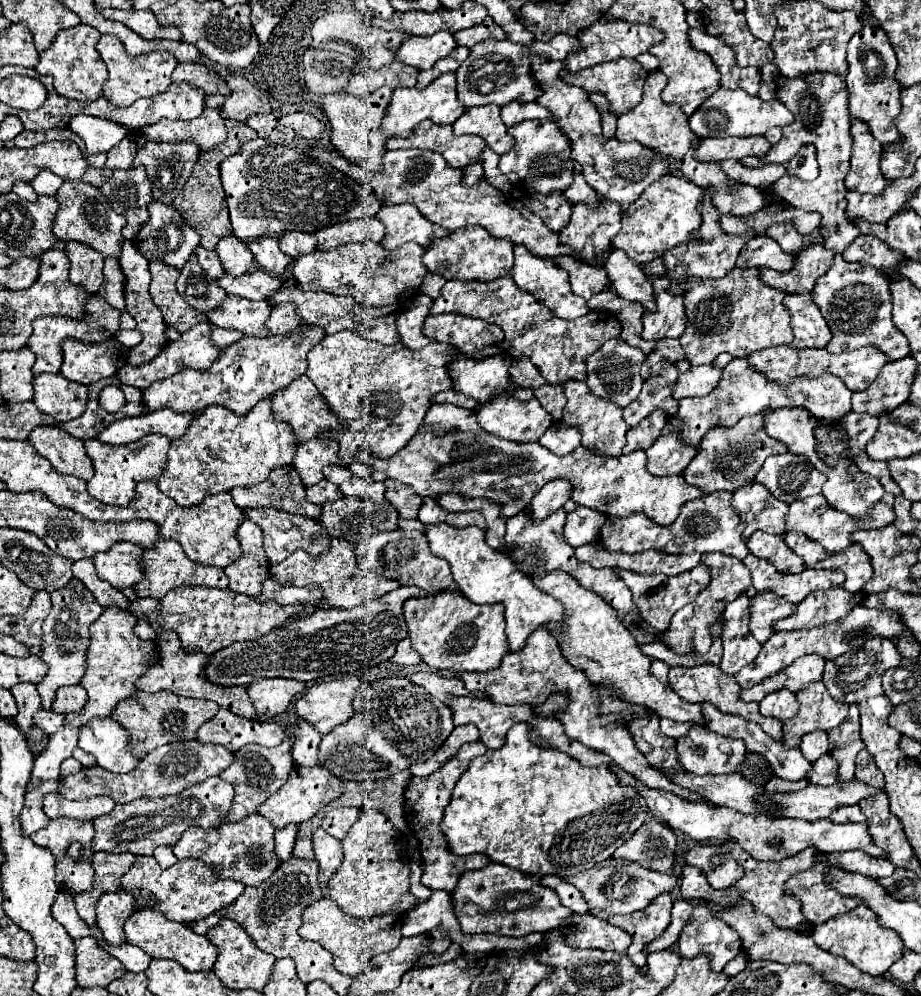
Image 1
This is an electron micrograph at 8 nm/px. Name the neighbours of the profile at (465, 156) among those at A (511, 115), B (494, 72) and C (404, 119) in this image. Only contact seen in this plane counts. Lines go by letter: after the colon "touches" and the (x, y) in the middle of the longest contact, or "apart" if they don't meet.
A: apart
B: apart
C: touches (418, 125)

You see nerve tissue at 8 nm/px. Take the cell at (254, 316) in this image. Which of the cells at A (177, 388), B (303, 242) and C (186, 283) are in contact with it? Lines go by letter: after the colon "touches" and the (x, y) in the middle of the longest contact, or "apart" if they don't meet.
A: touches (256, 336)
B: apart
C: touches (213, 309)

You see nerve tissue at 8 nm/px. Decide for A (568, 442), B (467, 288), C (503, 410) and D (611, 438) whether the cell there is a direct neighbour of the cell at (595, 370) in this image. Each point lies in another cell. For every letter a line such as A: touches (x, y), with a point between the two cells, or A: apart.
A: apart
B: touches (594, 353)
C: apart
D: touches (602, 397)

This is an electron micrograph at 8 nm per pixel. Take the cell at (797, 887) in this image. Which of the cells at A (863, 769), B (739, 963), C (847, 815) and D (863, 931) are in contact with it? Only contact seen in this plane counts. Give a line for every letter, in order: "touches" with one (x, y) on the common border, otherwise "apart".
A: apart
B: apart
C: apart
D: touches (838, 915)

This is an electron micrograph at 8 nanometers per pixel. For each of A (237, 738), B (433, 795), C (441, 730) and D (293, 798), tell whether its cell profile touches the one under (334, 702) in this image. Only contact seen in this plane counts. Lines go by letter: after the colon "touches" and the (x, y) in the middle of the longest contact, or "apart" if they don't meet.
A: apart
B: apart
C: touches (335, 726)
D: apart

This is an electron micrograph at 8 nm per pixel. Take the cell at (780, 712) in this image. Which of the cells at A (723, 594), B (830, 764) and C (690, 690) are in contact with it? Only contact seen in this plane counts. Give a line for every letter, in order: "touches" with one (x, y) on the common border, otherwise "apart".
A: apart
B: apart
C: touches (768, 716)

